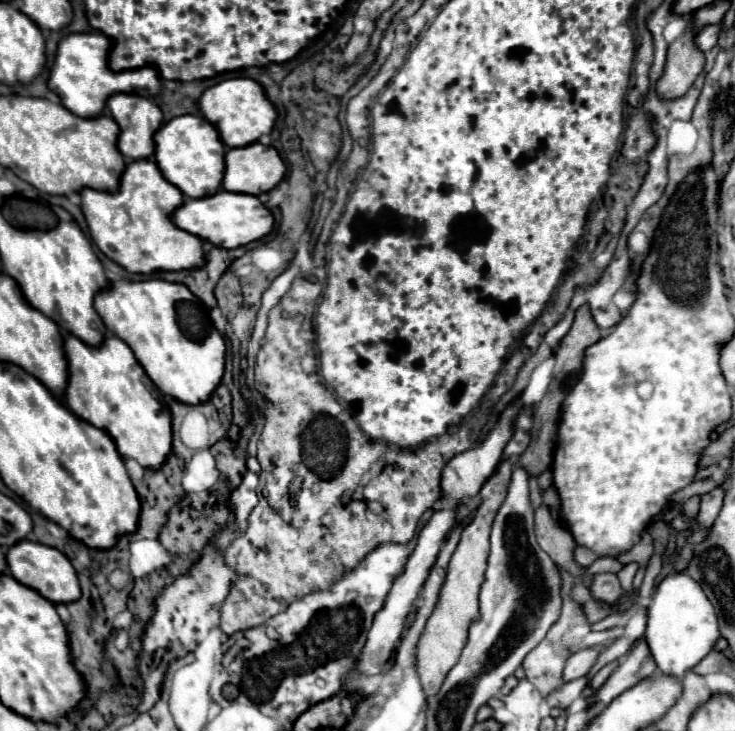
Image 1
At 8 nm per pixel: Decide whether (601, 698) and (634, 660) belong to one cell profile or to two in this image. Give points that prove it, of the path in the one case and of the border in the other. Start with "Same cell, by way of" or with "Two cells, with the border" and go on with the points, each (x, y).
Same cell, by way of (618, 681)

